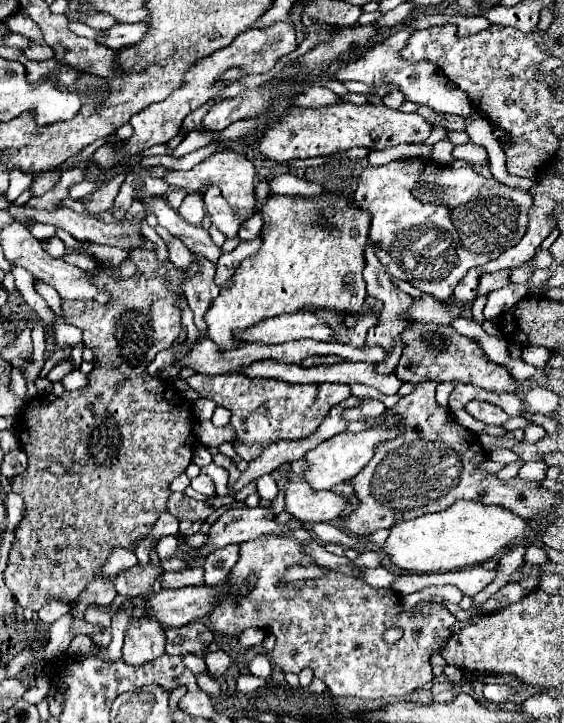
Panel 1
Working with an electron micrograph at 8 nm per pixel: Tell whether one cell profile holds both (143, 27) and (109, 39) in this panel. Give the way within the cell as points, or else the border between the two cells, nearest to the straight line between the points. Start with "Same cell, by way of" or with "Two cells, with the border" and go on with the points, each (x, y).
Same cell, by way of (127, 39)

